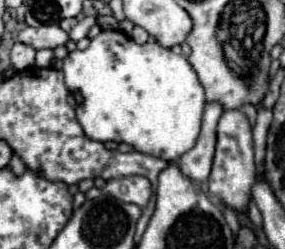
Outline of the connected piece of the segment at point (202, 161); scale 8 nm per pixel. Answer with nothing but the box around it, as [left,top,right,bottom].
[180,103,224,183]

